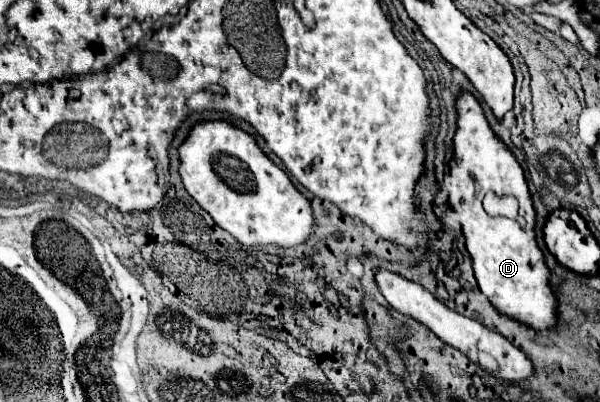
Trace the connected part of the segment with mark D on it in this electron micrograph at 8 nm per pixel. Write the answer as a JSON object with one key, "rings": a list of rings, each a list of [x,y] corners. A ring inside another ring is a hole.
{"rings":[[[463,93],[457,99],[457,111],[459,129],[453,137],[455,155],[447,189],[449,203],[467,239],[467,251],[473,259],[479,289],[503,315],[511,315],[527,323],[527,327],[551,327],[551,323],[555,323],[555,293],[551,291],[551,273],[545,265],[545,255],[535,239],[535,209],[523,169],[515,155],[495,137],[473,95]],[[487,191],[493,191],[497,197],[513,195],[519,201],[519,215],[527,221],[527,227],[521,229],[513,219],[489,217],[481,205]]]}

